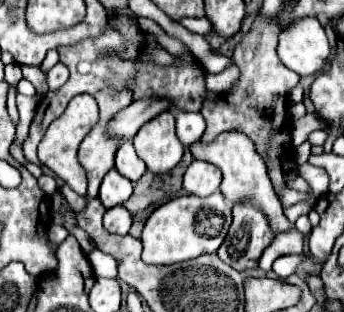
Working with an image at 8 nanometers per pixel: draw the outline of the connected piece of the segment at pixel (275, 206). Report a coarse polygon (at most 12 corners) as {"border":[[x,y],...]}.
{"border":[[240,131],[196,141],[194,159],[216,165],[230,203],[252,201],[280,233],[284,217],[266,163]]}

